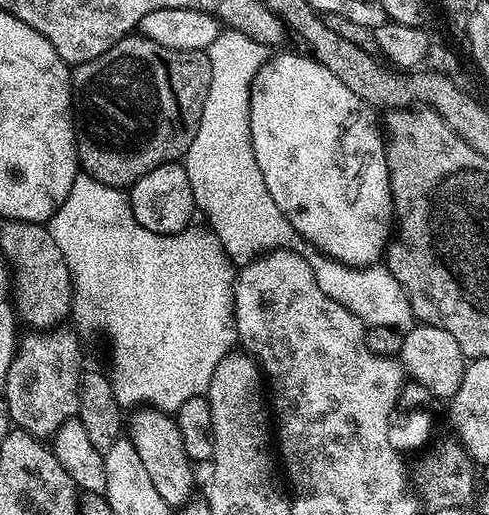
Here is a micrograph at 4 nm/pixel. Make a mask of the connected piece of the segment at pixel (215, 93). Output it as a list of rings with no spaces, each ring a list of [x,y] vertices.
[[[223,30],[217,35],[215,42],[211,42],[207,55],[211,62],[211,86],[207,90],[207,102],[203,102],[203,114],[199,118],[199,130],[195,134],[195,142],[191,142],[191,146],[185,151],[183,165],[187,178],[191,182],[196,207],[200,215],[203,214],[209,219],[208,227],[219,238],[230,260],[234,265],[244,266],[250,260],[260,256],[262,252],[274,252],[276,248],[289,248],[292,252],[300,254],[311,266],[311,272],[315,274],[315,282],[318,283],[319,290],[322,290],[323,294],[332,301],[350,310],[366,327],[377,325],[398,330],[406,329],[415,318],[410,300],[402,284],[390,274],[388,268],[383,264],[363,268],[351,267],[349,264],[331,259],[313,244],[307,243],[295,230],[295,226],[287,222],[283,210],[275,206],[275,198],[271,198],[271,190],[267,190],[267,182],[263,182],[263,170],[259,170],[259,162],[255,162],[255,150],[251,142],[249,90],[253,85],[253,75],[269,61],[270,45],[259,42],[243,32]]]

